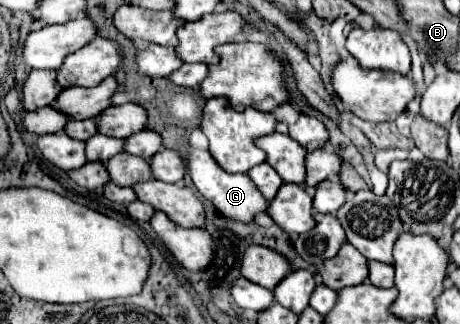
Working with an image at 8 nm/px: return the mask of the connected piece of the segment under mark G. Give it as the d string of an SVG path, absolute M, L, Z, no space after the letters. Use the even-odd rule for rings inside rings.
M188 149L188 171L190 177L196 185L196 189L214 203L214 207L228 219L240 221L240 223L254 223L258 213L266 213L268 209L268 201L264 199L264 195L258 191L258 187L252 183L252 179L244 173L226 173L216 159L208 153L208 151L200 151L200 149Z

